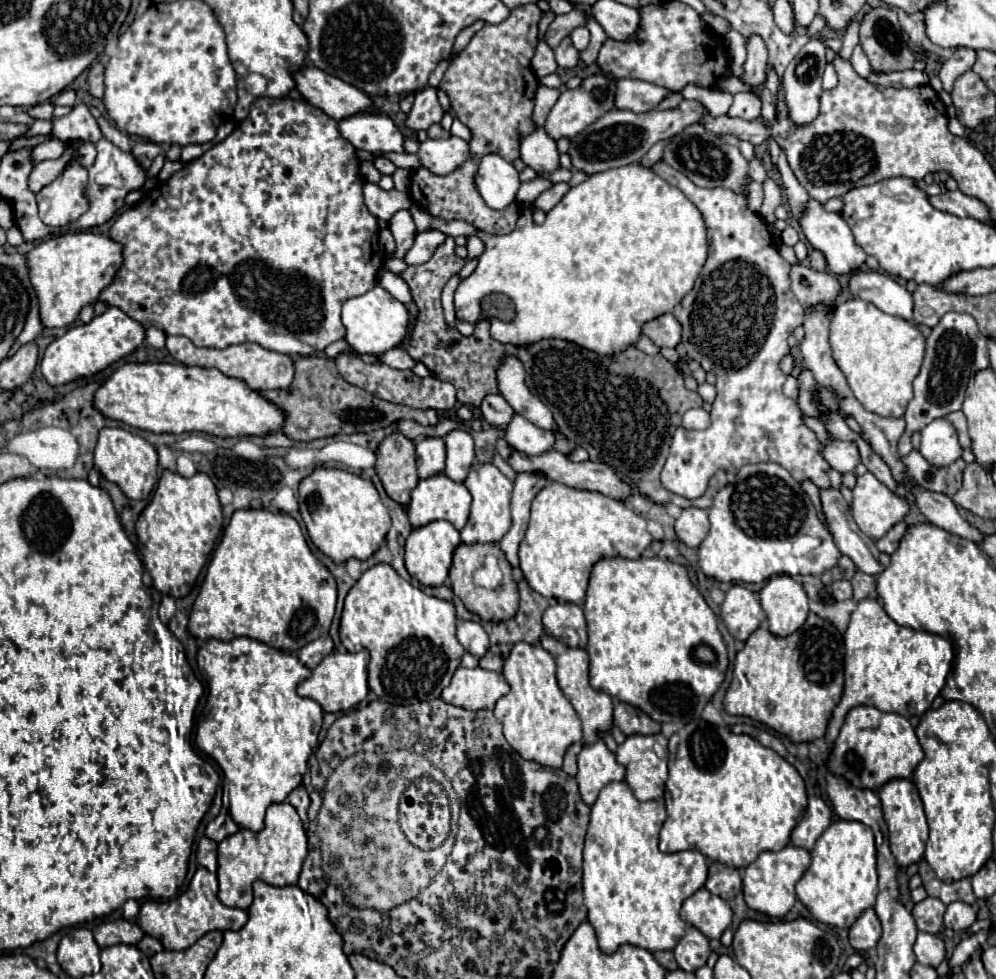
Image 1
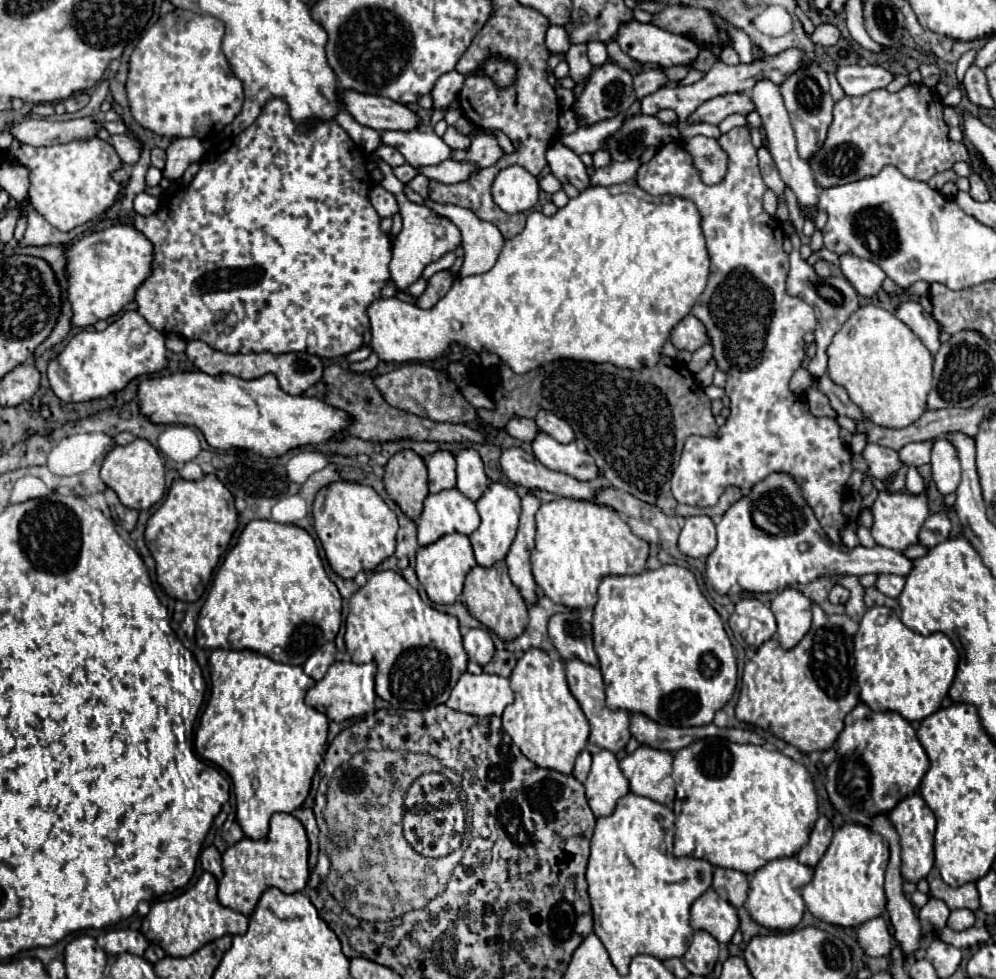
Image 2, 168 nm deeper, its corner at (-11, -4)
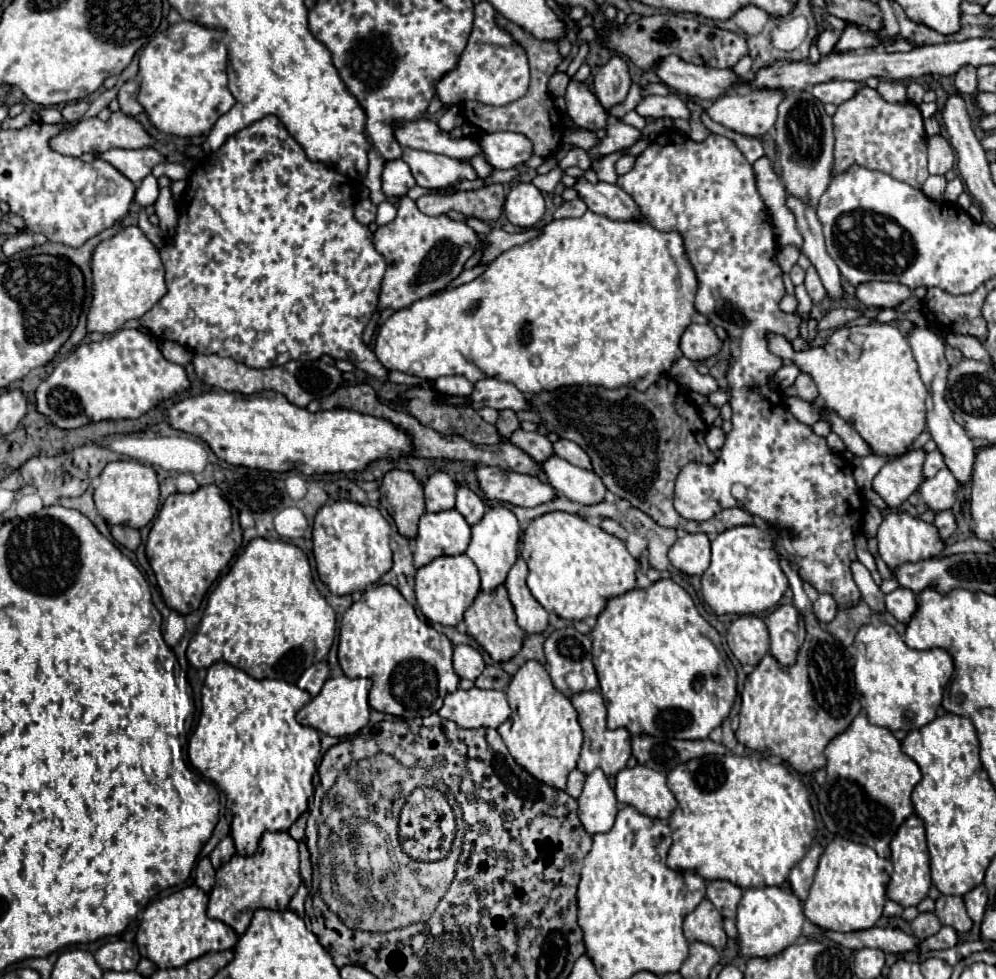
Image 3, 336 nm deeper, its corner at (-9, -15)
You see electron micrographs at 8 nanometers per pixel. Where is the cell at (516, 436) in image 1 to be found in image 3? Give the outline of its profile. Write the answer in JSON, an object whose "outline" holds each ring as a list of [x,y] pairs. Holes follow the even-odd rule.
{"outline":[[[551,454],[541,464],[549,484],[563,496],[567,496],[573,502],[579,504],[595,504],[603,500],[605,486],[599,480],[599,476],[591,470],[583,470],[579,466],[569,464],[567,460],[559,458],[557,454]]]}

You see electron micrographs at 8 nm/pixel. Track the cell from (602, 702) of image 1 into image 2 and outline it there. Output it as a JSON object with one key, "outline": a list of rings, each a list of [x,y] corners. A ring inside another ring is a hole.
{"outline":[[[571,659],[565,661],[565,669],[567,669],[567,681],[569,681],[569,689],[573,693],[573,697],[579,701],[589,725],[591,725],[591,735],[587,741],[587,751],[591,755],[607,749],[611,753],[619,753],[621,749],[625,749],[631,733],[629,733],[629,713],[627,711],[611,711],[605,705],[605,689],[603,689],[603,677],[601,671],[593,665],[587,665],[579,659]]]}

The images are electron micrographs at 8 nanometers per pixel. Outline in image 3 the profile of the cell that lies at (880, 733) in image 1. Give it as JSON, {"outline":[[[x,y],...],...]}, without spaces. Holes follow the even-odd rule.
{"outline":[[[863,710],[845,732],[827,744],[825,756],[827,782],[819,792],[819,814],[827,830],[847,840],[867,844],[879,856],[889,858],[893,834],[899,824],[913,814],[911,792],[921,780],[917,762],[901,750],[901,742],[891,730],[873,726]]]}

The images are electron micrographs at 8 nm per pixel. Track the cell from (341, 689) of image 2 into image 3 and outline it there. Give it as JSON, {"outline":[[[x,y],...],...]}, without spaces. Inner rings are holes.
{"outline":[[[347,676],[329,678],[323,690],[319,692],[319,696],[315,696],[307,706],[303,706],[297,712],[297,720],[299,724],[311,726],[329,736],[353,736],[369,724],[369,712],[371,712],[367,702],[369,688],[371,688],[371,680],[367,678],[355,678],[355,680]]]}

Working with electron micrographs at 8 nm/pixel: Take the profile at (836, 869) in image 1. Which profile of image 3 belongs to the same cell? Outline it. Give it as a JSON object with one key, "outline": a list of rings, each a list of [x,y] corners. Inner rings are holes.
{"outline":[[[841,836],[833,838],[825,848],[815,882],[805,900],[805,916],[823,930],[835,932],[855,932],[873,928],[883,914],[885,890],[891,880],[893,864],[885,858],[879,858],[877,852],[865,844],[855,844]]]}

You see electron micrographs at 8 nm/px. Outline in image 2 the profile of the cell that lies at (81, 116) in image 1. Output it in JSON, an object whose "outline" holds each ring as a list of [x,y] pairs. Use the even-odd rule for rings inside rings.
{"outline":[[[113,135],[111,137],[111,145],[115,147],[119,159],[127,165],[135,165],[141,157],[141,149],[143,149],[143,143],[135,137],[129,137],[129,135]]]}

